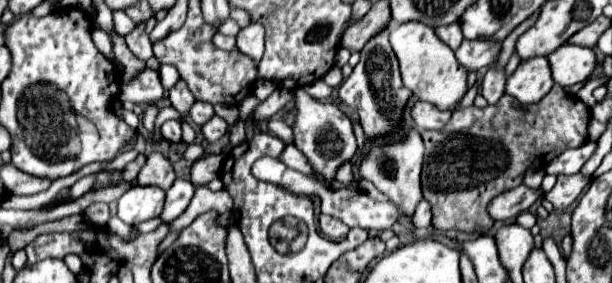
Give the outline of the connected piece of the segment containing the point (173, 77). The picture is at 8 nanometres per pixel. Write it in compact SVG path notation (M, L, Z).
M161 65L159 73L161 73L161 83L165 89L171 89L171 85L175 85L175 81L179 81L179 73L171 65Z

